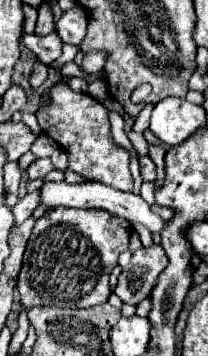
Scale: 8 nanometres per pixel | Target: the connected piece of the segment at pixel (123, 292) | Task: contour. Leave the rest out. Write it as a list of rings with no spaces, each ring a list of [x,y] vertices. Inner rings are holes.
[[[150,245],[134,251],[130,265],[122,269],[118,277],[114,295],[118,295],[122,303],[138,305],[150,295],[150,289],[166,265],[168,257],[160,245]]]

